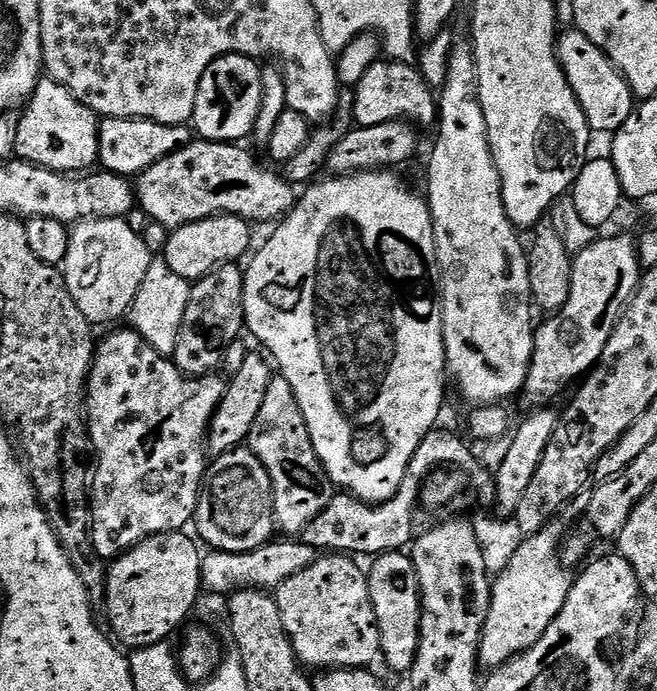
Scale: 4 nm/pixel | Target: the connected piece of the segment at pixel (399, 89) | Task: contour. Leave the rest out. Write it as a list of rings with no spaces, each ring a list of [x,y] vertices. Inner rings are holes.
[[[379,60],[373,63],[353,87],[354,122],[359,127],[381,125],[382,122],[406,119],[417,127],[432,127],[438,120],[438,102],[417,67],[405,61]]]

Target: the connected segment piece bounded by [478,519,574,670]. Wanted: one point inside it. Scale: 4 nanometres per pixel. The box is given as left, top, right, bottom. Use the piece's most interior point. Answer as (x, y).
(527, 595)

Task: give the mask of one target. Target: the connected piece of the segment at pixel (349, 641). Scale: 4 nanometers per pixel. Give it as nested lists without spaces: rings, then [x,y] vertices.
[[[321,555],[312,564],[307,564],[301,572],[283,580],[279,588],[275,589],[274,599],[282,618],[282,626],[301,665],[309,664],[315,670],[351,670],[368,668],[378,660],[380,635],[368,589],[368,577],[365,569],[360,569],[355,562],[357,561],[351,555]]]

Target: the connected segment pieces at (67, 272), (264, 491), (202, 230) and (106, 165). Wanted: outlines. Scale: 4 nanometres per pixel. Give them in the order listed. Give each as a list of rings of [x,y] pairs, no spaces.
[[[82,220],[68,235],[66,258],[62,265],[64,281],[75,305],[94,326],[112,322],[131,311],[134,298],[154,259],[149,246],[128,224],[128,220]]]
[[[242,446],[221,453],[216,460],[205,471],[204,480],[200,485],[199,504],[194,517],[194,529],[196,528],[199,534],[197,537],[215,551],[242,553],[261,548],[273,539],[272,534],[275,535],[276,532],[275,520],[272,516],[272,483],[266,468],[258,461],[256,455]]]
[[[210,216],[205,220],[183,224],[167,233],[168,241],[164,244],[162,259],[170,266],[170,270],[174,270],[174,274],[178,274],[183,280],[198,281],[213,268],[243,261],[249,255],[253,244],[252,232],[248,228],[251,228],[249,221],[241,216]]]
[[[106,116],[100,120],[98,164],[103,171],[135,178],[154,162],[169,156],[193,138],[193,129],[182,124],[163,124],[153,120],[131,120],[130,118]]]

